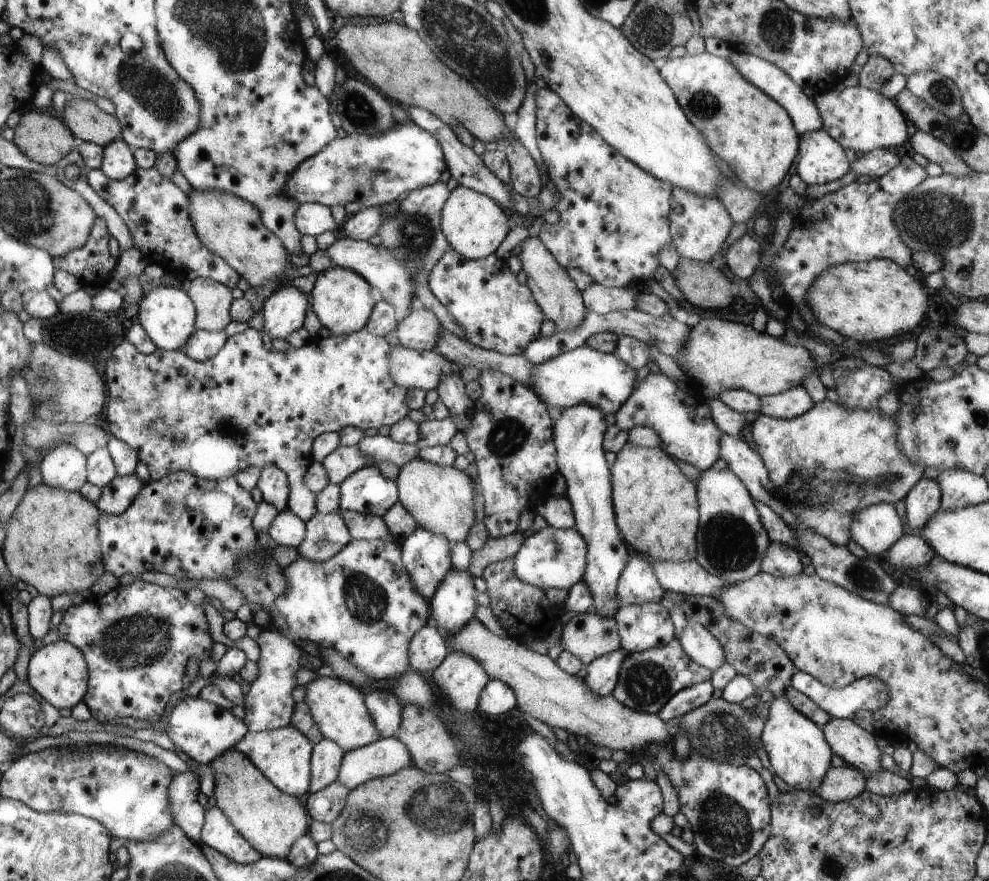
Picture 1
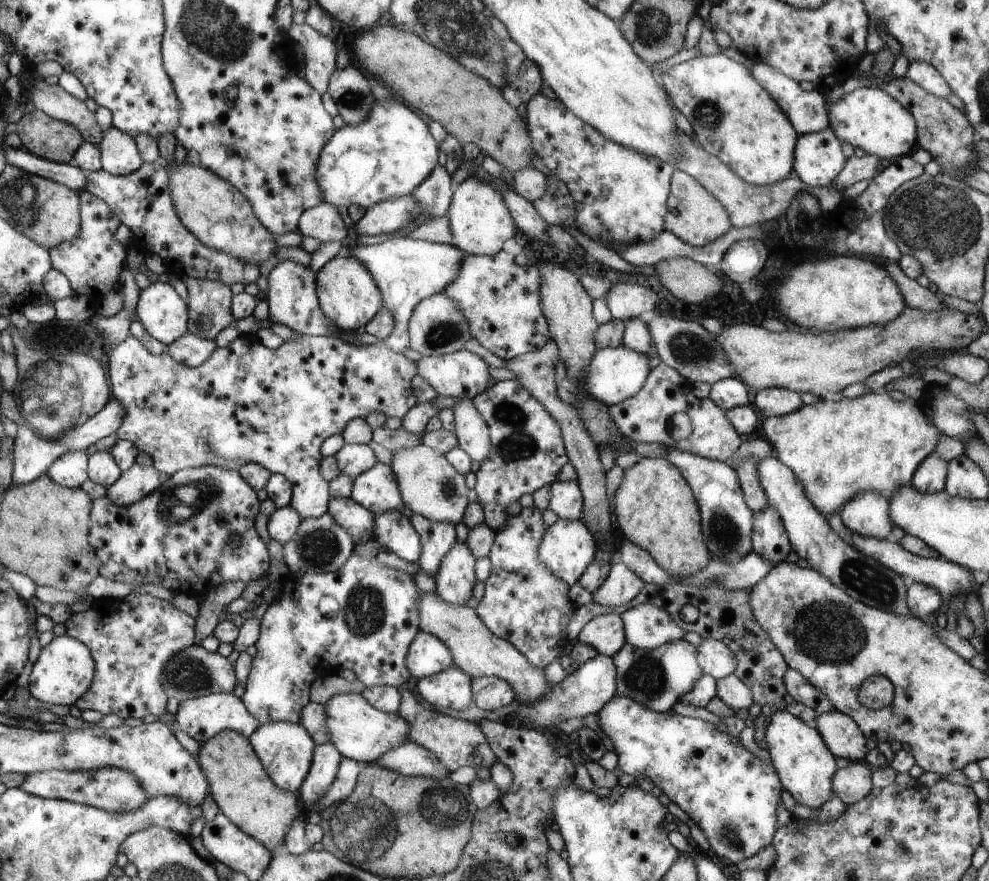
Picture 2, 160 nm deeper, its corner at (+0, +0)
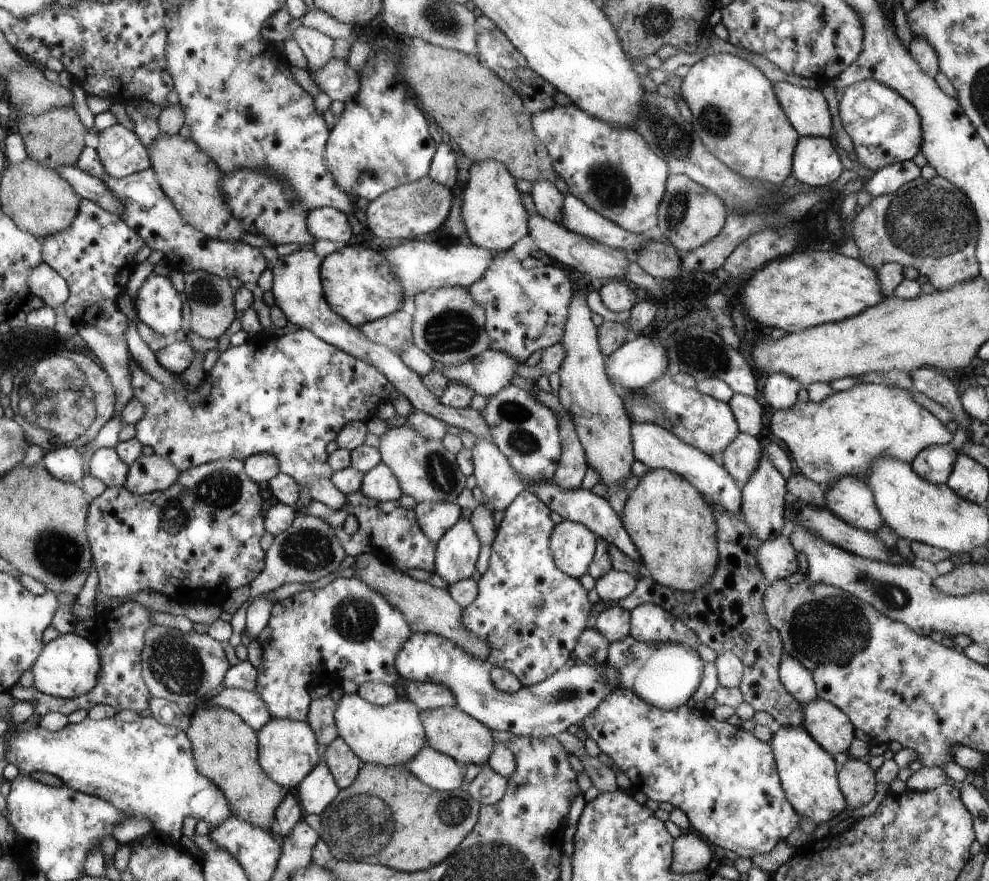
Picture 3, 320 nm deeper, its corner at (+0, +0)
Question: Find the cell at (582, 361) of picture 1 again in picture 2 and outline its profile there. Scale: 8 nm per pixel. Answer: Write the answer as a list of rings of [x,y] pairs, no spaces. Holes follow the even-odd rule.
[[[624,345],[598,349],[587,368],[585,391],[609,407],[633,397],[643,387],[651,372],[650,357],[651,354],[632,350]]]

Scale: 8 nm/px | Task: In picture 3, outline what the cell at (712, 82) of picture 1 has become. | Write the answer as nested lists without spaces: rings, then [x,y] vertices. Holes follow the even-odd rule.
[[[708,54],[682,78],[681,91],[693,114],[691,125],[716,158],[745,179],[783,185],[791,175],[793,152],[801,136],[780,106],[773,82],[757,67],[738,55]]]

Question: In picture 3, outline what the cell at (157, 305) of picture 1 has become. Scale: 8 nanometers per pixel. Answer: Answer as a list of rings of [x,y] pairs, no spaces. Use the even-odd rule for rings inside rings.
[[[150,273],[140,286],[136,298],[133,299],[133,305],[139,320],[153,328],[157,333],[166,336],[180,331],[180,326],[182,326],[182,314],[180,314],[182,312],[182,298],[167,276]]]

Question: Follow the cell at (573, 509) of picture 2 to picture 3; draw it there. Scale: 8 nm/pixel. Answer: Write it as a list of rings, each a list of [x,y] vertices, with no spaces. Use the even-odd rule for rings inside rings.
[[[517,374],[511,380],[512,385],[527,390],[536,400],[544,403],[548,408],[553,408],[555,415],[559,416],[559,436],[563,440],[563,456],[560,458],[554,481],[567,491],[580,489],[589,466],[575,424],[556,395],[545,391],[534,392],[530,390],[526,382],[525,378]]]

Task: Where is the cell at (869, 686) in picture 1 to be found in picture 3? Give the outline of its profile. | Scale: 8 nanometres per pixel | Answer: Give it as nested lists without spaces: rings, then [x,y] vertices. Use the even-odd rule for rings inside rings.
[[[786,650],[781,654],[778,678],[800,705],[818,698],[818,691],[811,672]]]

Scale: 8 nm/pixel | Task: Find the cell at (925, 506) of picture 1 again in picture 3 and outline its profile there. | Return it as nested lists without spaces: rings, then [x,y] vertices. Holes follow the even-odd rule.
[[[949,444],[929,446],[914,457],[910,466],[927,481],[945,484],[957,455],[957,450]]]

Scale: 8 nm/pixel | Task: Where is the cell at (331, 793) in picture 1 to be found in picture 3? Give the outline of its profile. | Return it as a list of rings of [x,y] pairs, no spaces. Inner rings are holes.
[[[342,737],[324,747],[324,760],[331,769],[332,776],[339,787],[350,786],[356,778],[363,762],[360,757],[344,742]]]

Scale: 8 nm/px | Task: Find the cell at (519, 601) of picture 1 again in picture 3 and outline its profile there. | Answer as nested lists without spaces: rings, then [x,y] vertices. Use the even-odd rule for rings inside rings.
[[[524,489],[511,506],[504,510],[504,517],[497,526],[491,544],[488,569],[477,582],[478,594],[470,605],[461,608],[466,628],[492,648],[487,661],[492,667],[514,673],[522,686],[546,680],[570,661],[570,654],[579,642],[578,636],[586,629],[586,621],[591,616],[592,604],[588,599],[588,591],[578,579],[568,576],[555,563],[550,543],[555,524],[550,519],[550,513],[550,506],[528,489]]]

